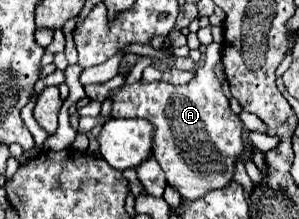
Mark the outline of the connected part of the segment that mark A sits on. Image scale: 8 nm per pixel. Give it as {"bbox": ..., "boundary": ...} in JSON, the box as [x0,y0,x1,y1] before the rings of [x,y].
{"bbox":[110,42,244,200],"boundary":[[[213,42],[207,46],[205,64],[184,86],[166,82],[122,86],[110,94],[114,100],[114,118],[144,118],[152,122],[152,144],[158,150],[158,164],[166,172],[168,182],[188,200],[198,200],[214,188],[224,188],[234,176],[234,162],[244,152],[244,124],[230,110],[228,98],[222,92],[220,80],[214,74],[223,45]]]}

